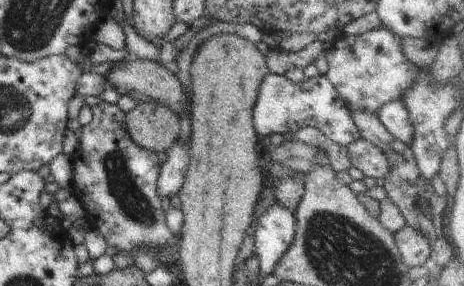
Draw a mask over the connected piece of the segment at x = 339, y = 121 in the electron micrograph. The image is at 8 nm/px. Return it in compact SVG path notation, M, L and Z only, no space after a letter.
M268 73L262 79L258 89L257 100L253 109L254 129L262 139L274 134L295 133L302 127L317 127L329 142L338 145L350 145L354 139L361 137L347 104L342 101L331 81L325 75L304 79L294 83L284 74Z

